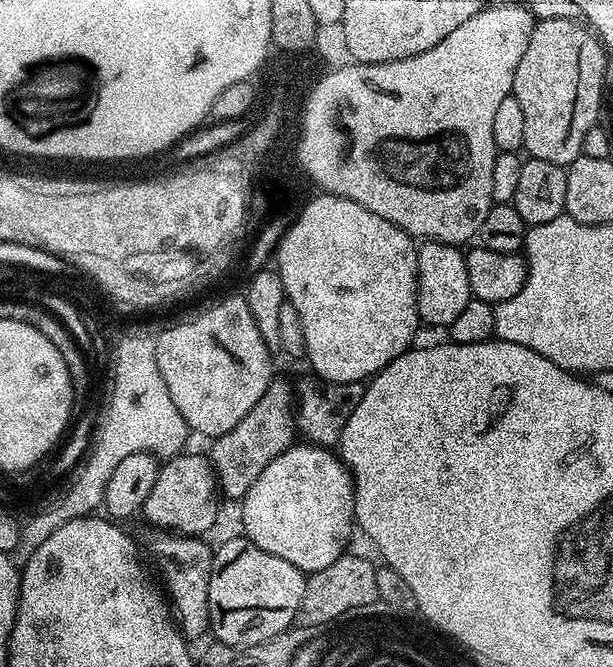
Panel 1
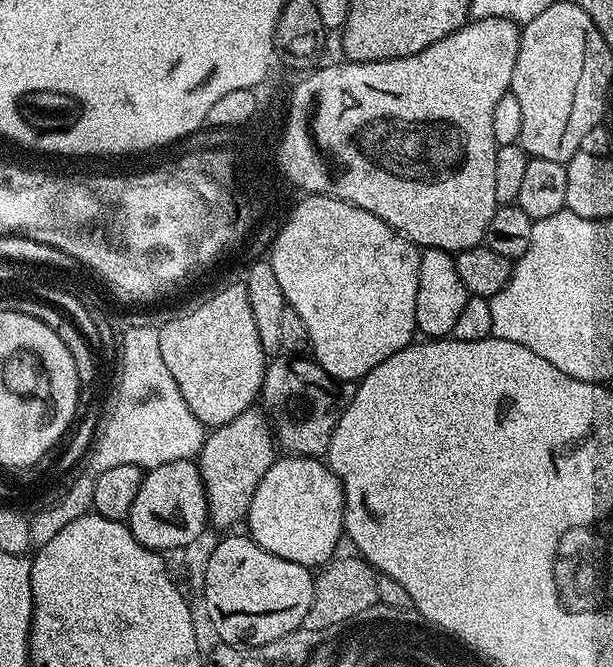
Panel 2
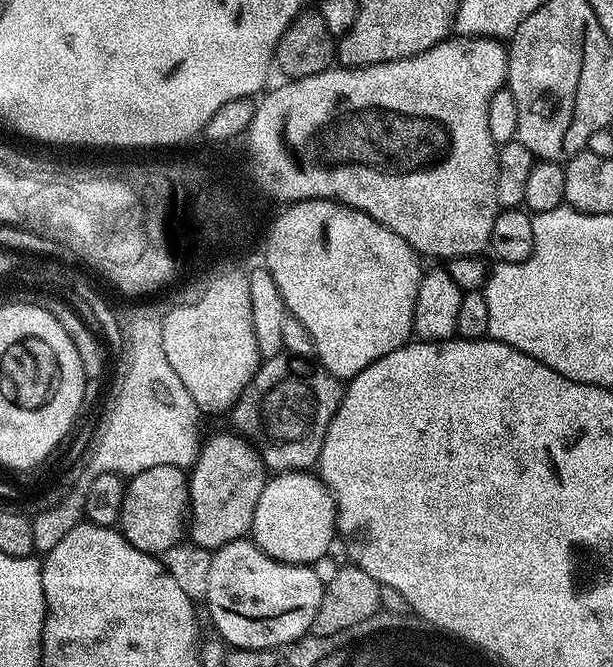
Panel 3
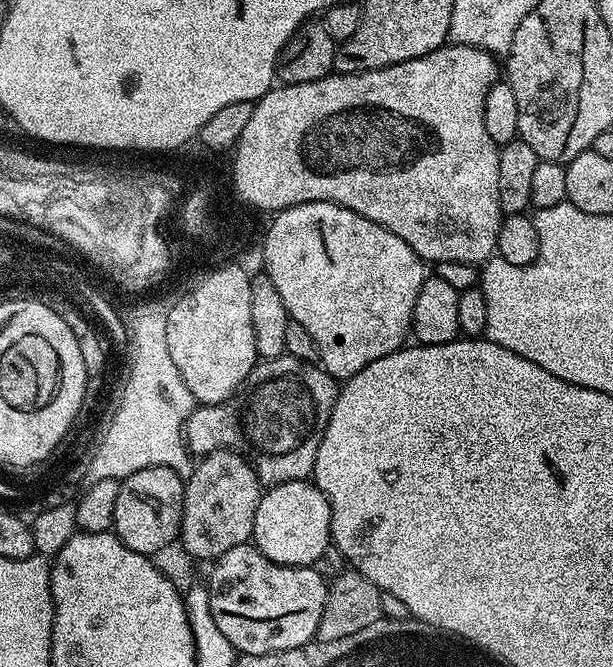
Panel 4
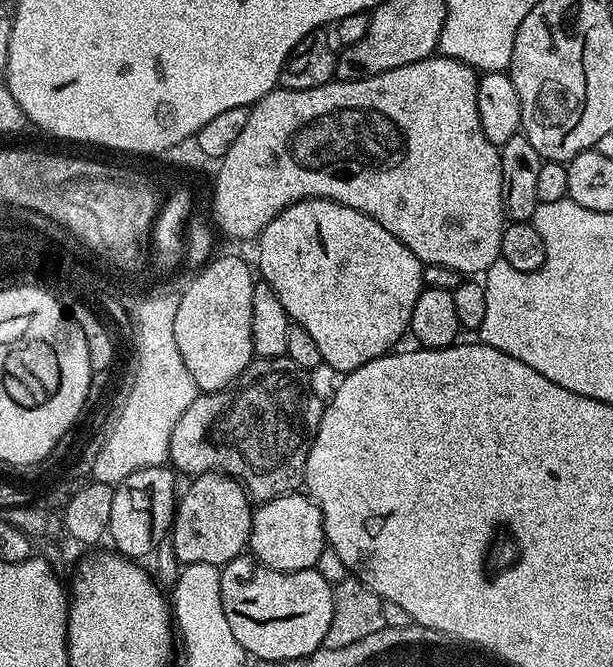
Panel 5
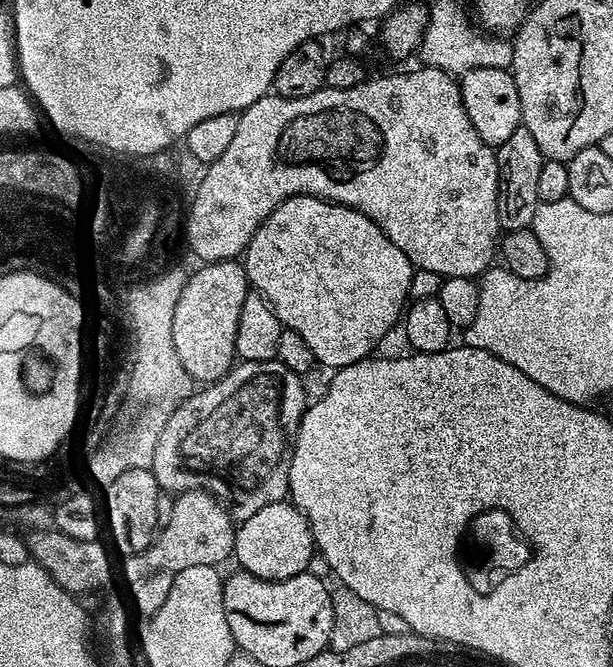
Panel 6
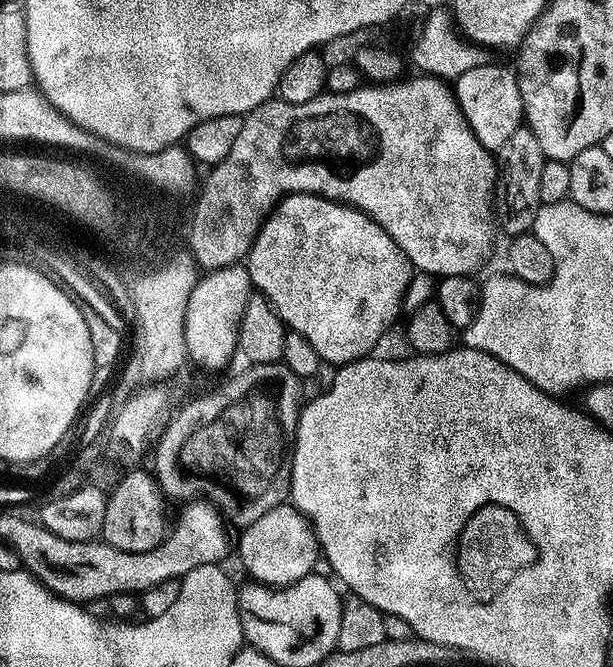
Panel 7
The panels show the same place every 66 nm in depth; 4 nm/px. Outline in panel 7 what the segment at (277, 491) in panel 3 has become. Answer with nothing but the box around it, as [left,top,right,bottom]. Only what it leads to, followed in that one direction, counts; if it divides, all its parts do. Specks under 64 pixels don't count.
[240,502,318,586]

